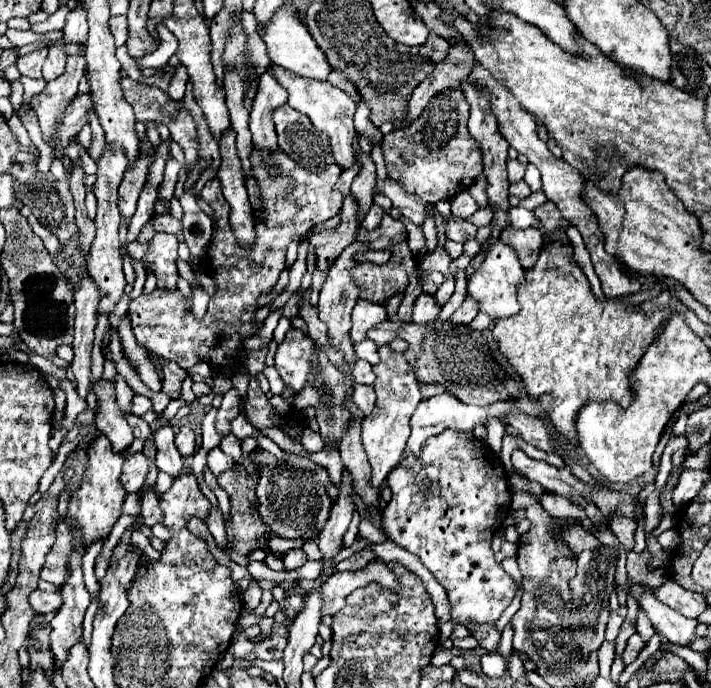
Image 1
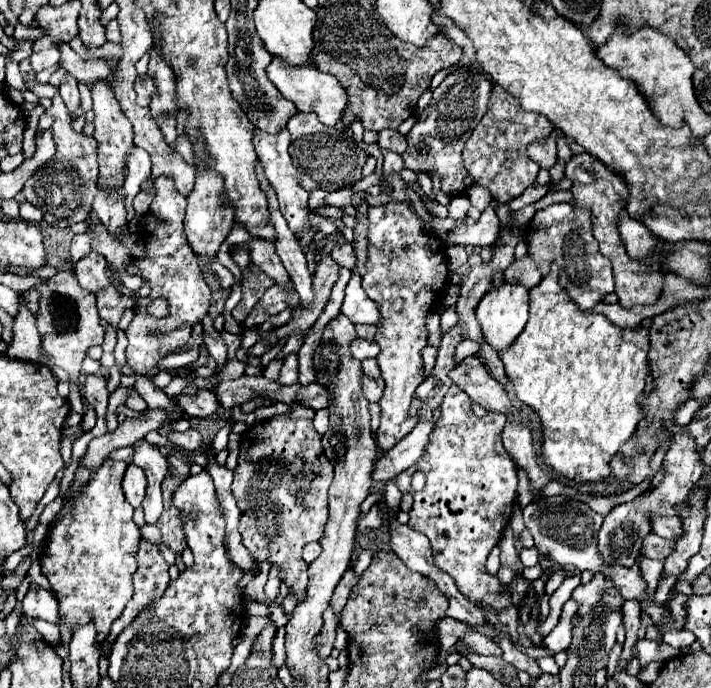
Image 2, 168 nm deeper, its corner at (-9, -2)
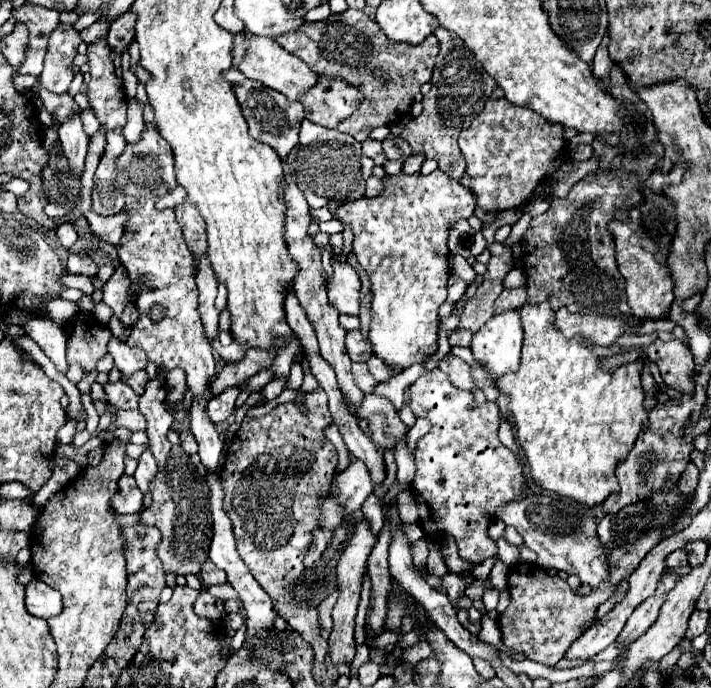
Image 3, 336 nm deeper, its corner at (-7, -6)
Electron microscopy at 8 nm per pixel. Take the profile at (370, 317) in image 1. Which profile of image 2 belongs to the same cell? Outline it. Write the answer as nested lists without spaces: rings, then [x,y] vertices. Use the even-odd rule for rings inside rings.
[[[353,274],[347,284],[341,312],[353,324],[377,324],[381,320],[375,302],[369,300],[365,290],[361,288],[361,276],[357,276],[357,274]]]

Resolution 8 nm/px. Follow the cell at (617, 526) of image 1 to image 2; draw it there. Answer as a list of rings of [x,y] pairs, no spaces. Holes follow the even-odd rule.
[[[649,532],[641,544],[641,556],[645,556],[645,558],[667,558],[671,554],[673,546],[675,546],[675,542],[657,538],[657,534]]]

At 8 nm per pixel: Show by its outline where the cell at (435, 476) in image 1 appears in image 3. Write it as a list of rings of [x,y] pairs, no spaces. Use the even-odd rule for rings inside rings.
[[[435,368],[425,376],[421,376],[415,384],[411,384],[411,408],[417,418],[427,418],[431,422],[431,430],[417,442],[417,452],[415,452],[417,474],[411,484],[411,492],[419,506],[421,528],[429,536],[439,540],[445,536],[453,536],[459,548],[459,556],[471,564],[479,564],[487,558],[497,556],[497,544],[495,540],[489,538],[487,528],[495,520],[495,510],[507,504],[509,500],[513,500],[527,486],[521,462],[497,438],[499,430],[497,404],[483,402],[479,406],[473,406],[473,394],[451,386],[447,374]]]

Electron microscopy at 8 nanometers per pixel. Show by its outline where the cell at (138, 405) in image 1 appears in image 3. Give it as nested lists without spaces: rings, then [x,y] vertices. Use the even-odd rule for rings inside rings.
[[[121,380],[119,382],[105,382],[103,392],[107,396],[107,402],[121,408],[121,410],[135,410],[137,408],[139,396],[135,396],[135,392],[129,386],[125,386]]]

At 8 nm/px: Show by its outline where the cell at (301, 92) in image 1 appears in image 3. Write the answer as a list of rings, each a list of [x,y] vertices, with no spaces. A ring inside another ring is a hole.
[[[245,32],[245,34],[247,34],[247,40],[249,40],[249,46],[247,46],[247,54],[243,56],[243,60],[239,62],[237,68],[247,78],[259,80],[261,84],[285,94],[291,100],[297,100],[311,86],[315,86],[317,74],[311,72],[311,68],[301,58],[295,58],[295,54],[289,54],[277,42],[271,42],[271,38],[255,38],[255,34],[251,34],[251,32]]]

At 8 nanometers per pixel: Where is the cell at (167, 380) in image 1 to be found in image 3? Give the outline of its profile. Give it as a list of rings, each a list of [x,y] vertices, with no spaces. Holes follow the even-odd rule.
[[[231,388],[231,390],[223,390],[223,394],[217,394],[215,398],[211,398],[211,402],[207,404],[209,418],[215,424],[225,422],[235,412],[237,396],[239,396],[239,388]]]

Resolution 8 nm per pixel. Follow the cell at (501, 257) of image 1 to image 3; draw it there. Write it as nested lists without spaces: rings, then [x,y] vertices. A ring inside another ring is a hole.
[[[507,310],[493,316],[473,334],[471,352],[473,358],[487,368],[495,378],[515,372],[519,368],[519,354],[523,342],[523,328],[519,320],[519,310]]]

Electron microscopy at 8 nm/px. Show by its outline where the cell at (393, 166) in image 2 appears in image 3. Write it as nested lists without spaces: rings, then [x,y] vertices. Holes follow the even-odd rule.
[[[367,138],[367,140],[365,140],[361,146],[363,146],[363,154],[365,154],[365,156],[371,156],[375,164],[383,164],[383,162],[387,160],[387,158],[385,158],[385,154],[383,154],[381,142]]]

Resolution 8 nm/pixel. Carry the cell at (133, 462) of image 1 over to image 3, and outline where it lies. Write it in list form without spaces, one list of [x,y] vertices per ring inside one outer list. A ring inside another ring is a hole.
[[[123,476],[119,480],[117,494],[111,498],[111,508],[117,514],[137,514],[137,512],[141,512],[141,500],[143,500],[143,494],[137,488],[135,478]]]

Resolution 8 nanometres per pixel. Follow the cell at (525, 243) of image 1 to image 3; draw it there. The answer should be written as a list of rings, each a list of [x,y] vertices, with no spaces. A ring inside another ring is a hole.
[[[515,288],[515,290],[503,290],[501,296],[495,300],[495,314],[503,312],[503,310],[513,310],[513,308],[521,308],[527,302],[527,288]]]

